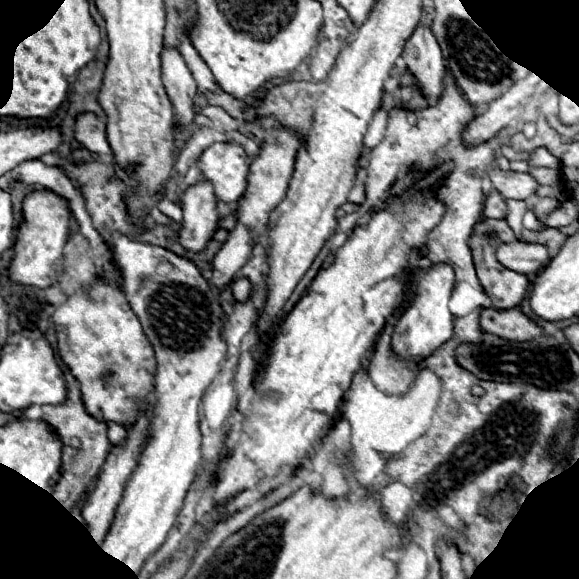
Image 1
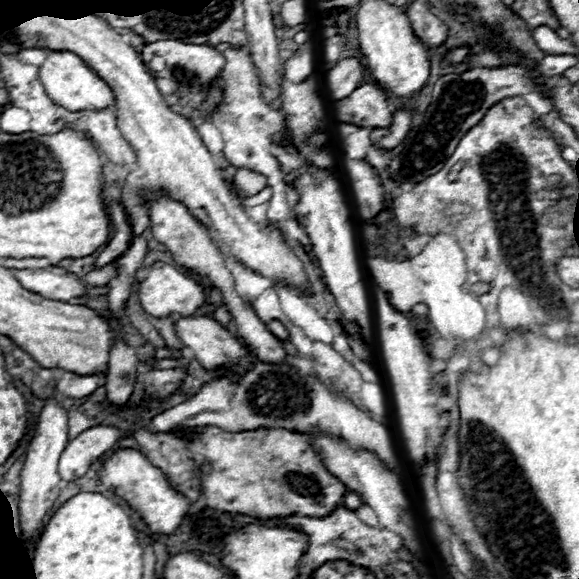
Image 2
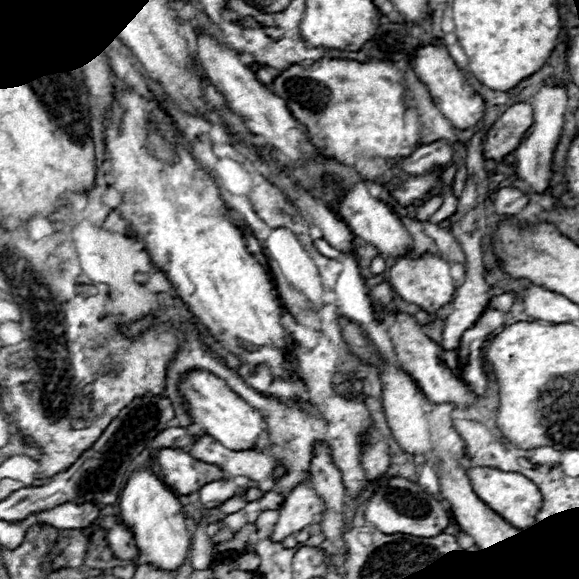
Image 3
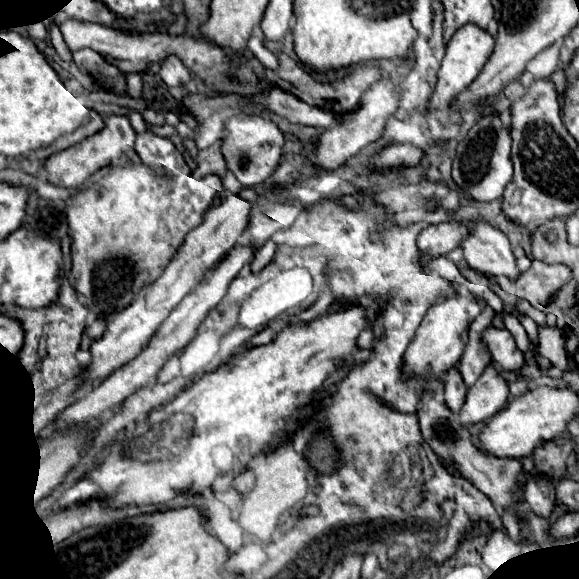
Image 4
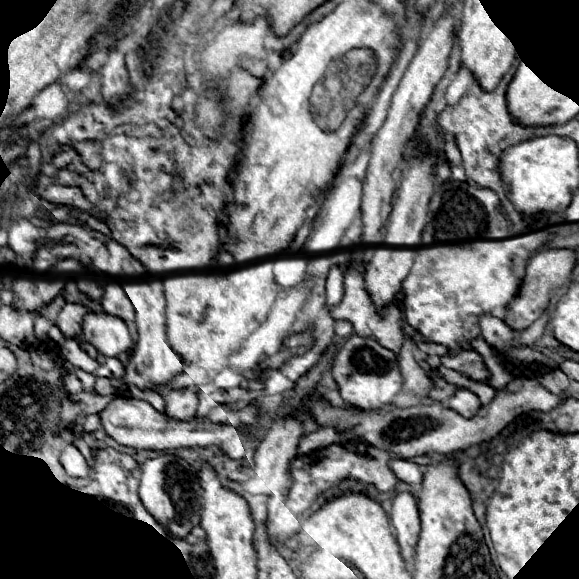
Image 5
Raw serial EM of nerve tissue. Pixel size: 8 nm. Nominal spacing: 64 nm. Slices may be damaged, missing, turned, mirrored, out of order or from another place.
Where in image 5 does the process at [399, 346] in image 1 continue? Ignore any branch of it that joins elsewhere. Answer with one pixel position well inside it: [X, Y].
[161, 353]

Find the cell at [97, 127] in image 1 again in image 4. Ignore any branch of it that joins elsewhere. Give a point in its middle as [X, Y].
[174, 72]

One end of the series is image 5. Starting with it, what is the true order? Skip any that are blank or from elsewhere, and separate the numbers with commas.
5, 4, 3, 2, 1

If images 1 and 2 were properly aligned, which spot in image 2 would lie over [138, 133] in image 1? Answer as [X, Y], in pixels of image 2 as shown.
[92, 347]

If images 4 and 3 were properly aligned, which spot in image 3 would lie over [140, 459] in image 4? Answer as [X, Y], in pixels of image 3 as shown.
[138, 116]

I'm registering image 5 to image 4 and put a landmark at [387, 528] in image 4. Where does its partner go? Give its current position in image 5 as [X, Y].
[99, 127]

